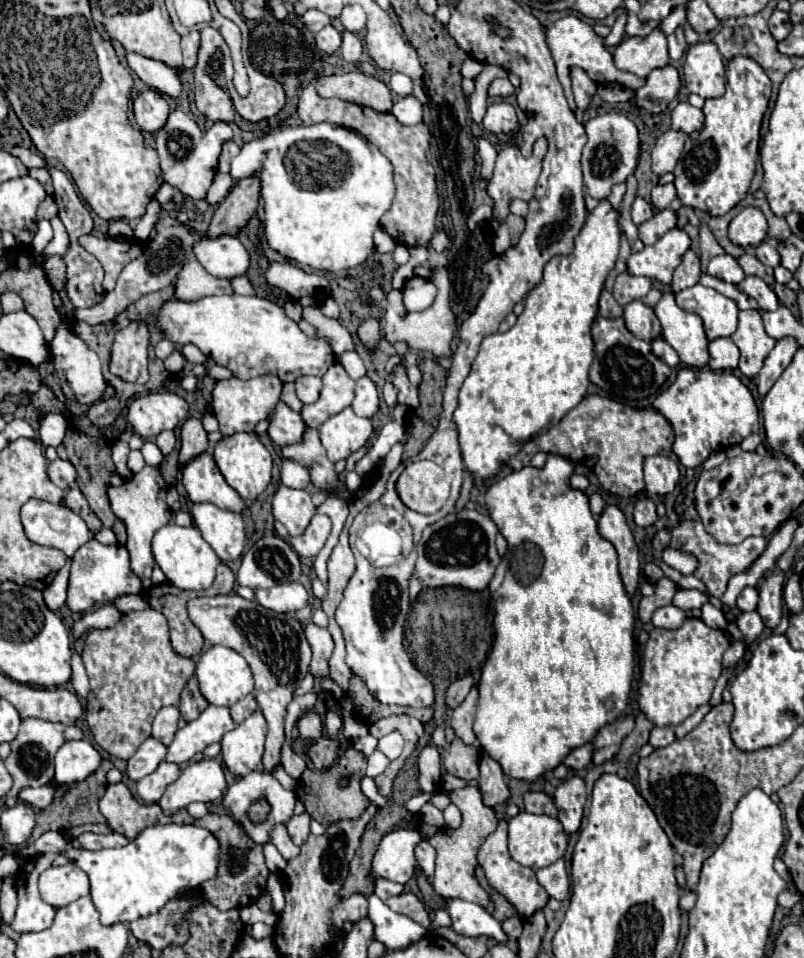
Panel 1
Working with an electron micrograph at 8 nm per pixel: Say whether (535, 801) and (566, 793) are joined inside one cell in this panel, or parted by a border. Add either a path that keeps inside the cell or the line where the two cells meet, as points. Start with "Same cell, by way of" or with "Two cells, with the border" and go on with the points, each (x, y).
Two cells, with the border (552, 796), (554, 798), (555, 806), (558, 810), (557, 817)

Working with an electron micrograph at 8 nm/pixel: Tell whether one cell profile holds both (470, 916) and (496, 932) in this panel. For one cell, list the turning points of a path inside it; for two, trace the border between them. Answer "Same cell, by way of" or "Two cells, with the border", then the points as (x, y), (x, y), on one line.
Same cell, by way of (472, 916)

